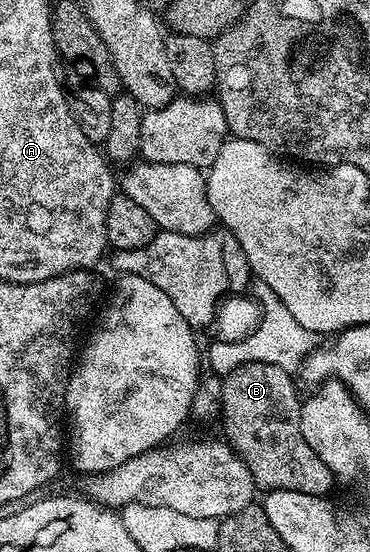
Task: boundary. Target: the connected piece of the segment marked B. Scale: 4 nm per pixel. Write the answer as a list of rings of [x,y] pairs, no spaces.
[[[243,363],[235,367],[235,371],[224,374],[220,397],[219,422],[225,428],[224,440],[243,459],[247,471],[251,471],[254,486],[258,490],[286,489],[299,491],[312,497],[326,496],[329,488],[335,485],[332,471],[311,451],[307,439],[303,439],[303,431],[299,427],[302,398],[297,397],[297,389],[293,386],[294,374],[283,367],[275,367],[275,363]]]

